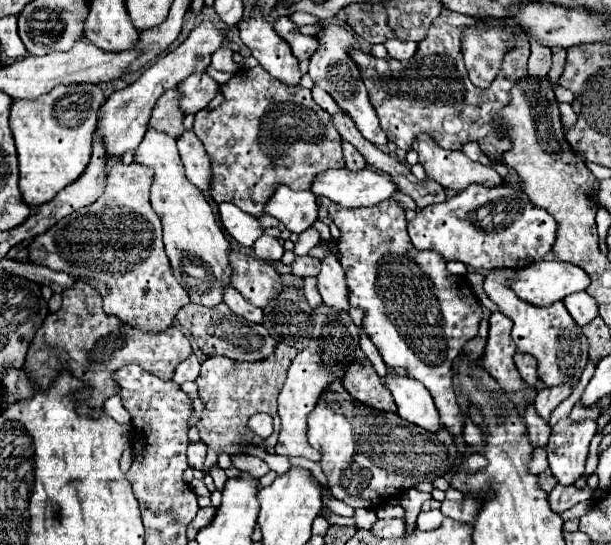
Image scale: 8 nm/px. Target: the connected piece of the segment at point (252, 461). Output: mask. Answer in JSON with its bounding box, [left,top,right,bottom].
[231,455,271,479]

